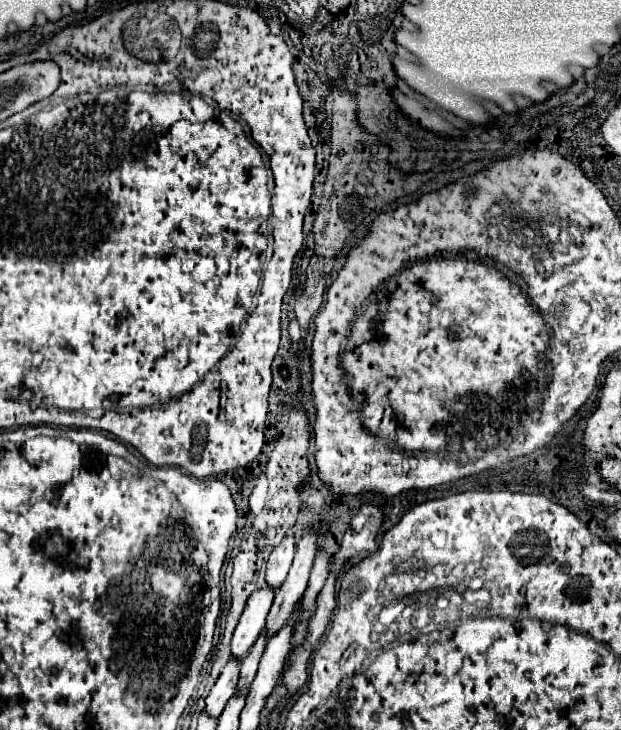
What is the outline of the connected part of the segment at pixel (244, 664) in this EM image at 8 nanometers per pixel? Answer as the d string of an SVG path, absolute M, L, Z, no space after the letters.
M263 631L261 637L255 641L255 645L253 645L251 651L247 653L247 657L241 661L241 677L239 677L239 683L237 683L237 693L241 693L241 691L245 691L245 689L251 687L263 651L265 651L265 631Z

